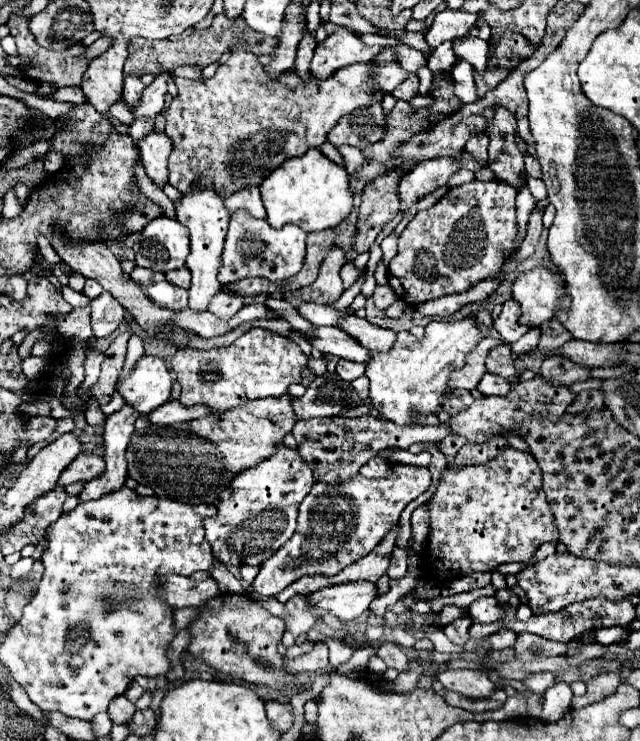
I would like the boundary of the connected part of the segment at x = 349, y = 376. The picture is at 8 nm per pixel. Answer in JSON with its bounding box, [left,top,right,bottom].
[335,360,365,382]

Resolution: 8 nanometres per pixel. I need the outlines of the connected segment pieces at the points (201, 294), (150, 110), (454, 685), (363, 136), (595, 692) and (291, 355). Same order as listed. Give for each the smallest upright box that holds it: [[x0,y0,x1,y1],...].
[[175,188,229,312],[135,72,173,118],[437,670,497,698],[327,102,385,150],[573,672,621,710],[171,328,307,416]]

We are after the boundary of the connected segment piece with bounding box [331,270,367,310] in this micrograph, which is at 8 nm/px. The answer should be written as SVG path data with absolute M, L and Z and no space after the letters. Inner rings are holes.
M363 271L358 280L349 289L345 290L339 300L334 302L331 306L338 310L344 310L349 307L354 298L360 294L361 286L364 283L366 274L367 271Z

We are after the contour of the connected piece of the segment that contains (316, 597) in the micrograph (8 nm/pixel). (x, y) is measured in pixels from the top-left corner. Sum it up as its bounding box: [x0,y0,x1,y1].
[311,582,379,622]

